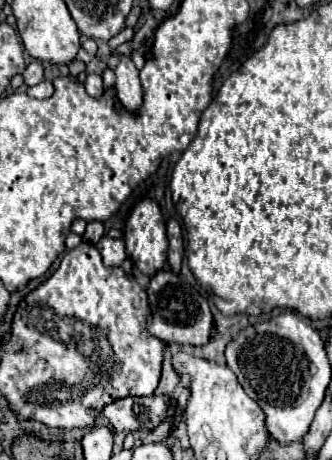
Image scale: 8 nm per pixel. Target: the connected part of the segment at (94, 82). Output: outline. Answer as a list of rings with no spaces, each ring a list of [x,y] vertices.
[[[88,74],[86,78],[86,92],[92,96],[92,98],[102,98],[104,96],[104,86],[102,86],[102,78],[98,74]]]

